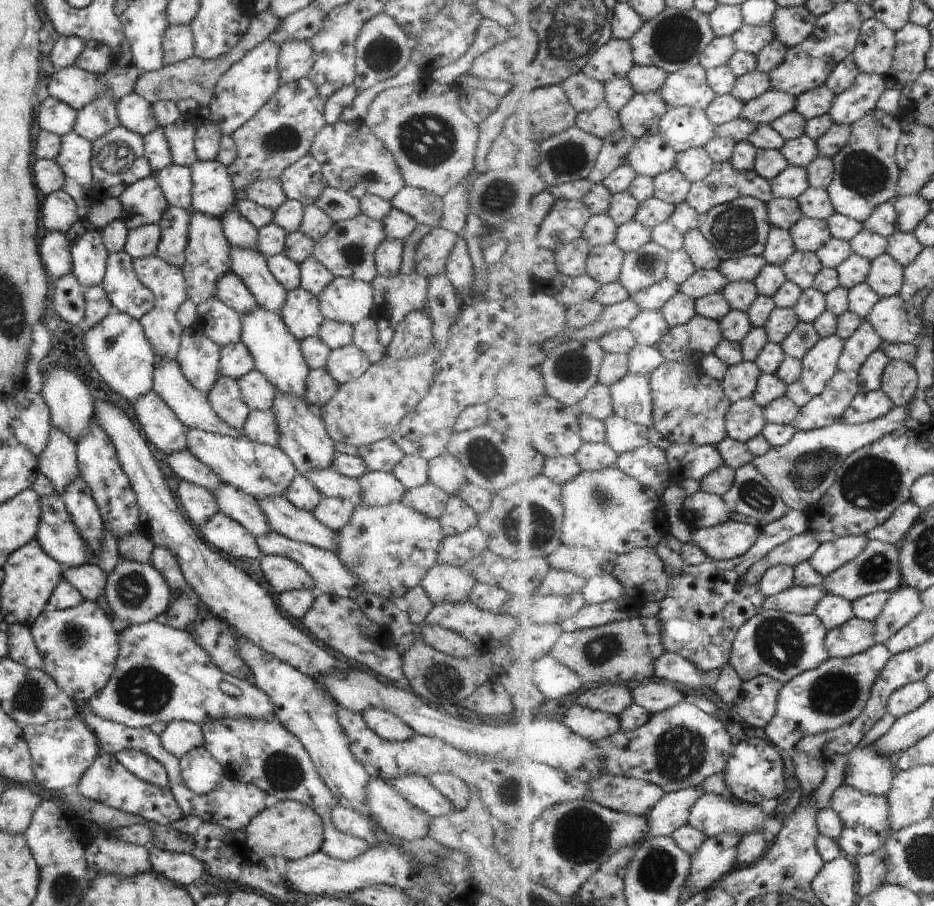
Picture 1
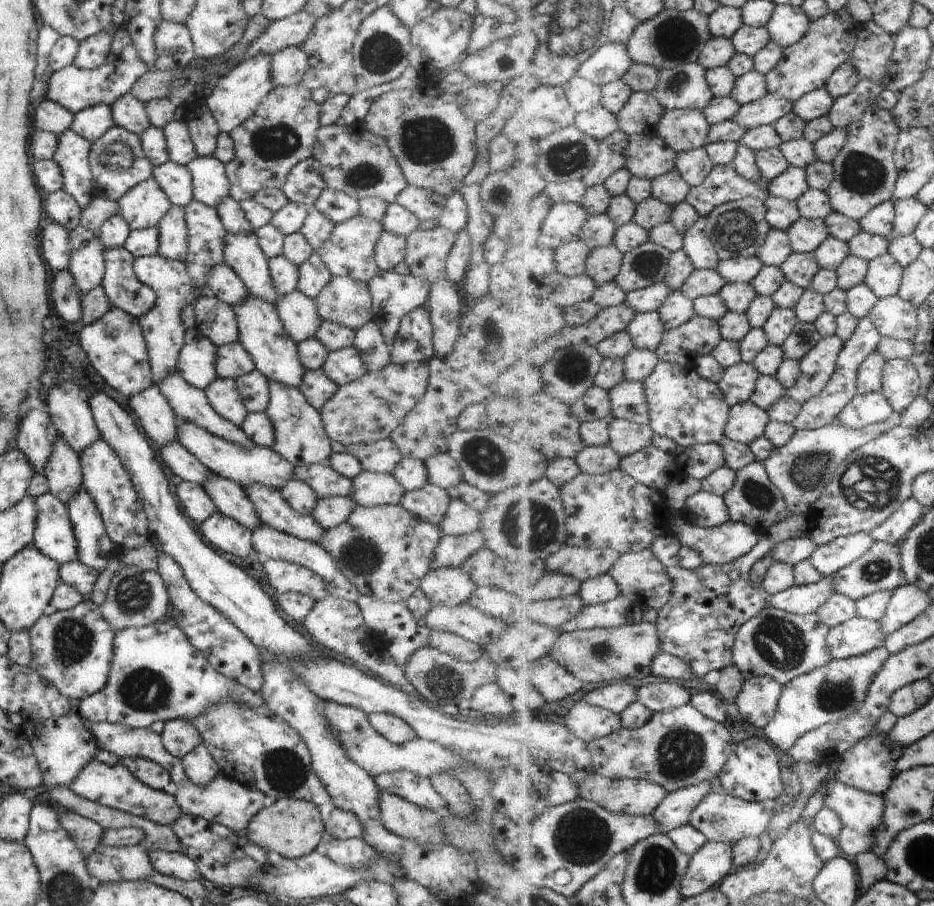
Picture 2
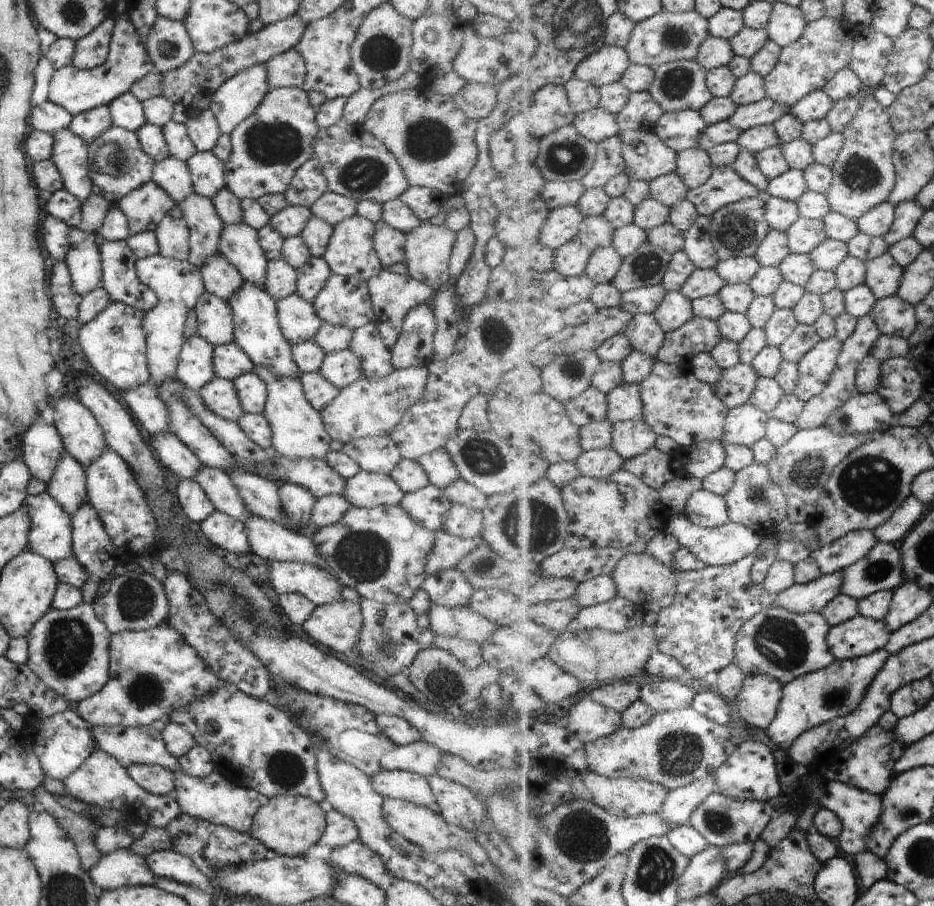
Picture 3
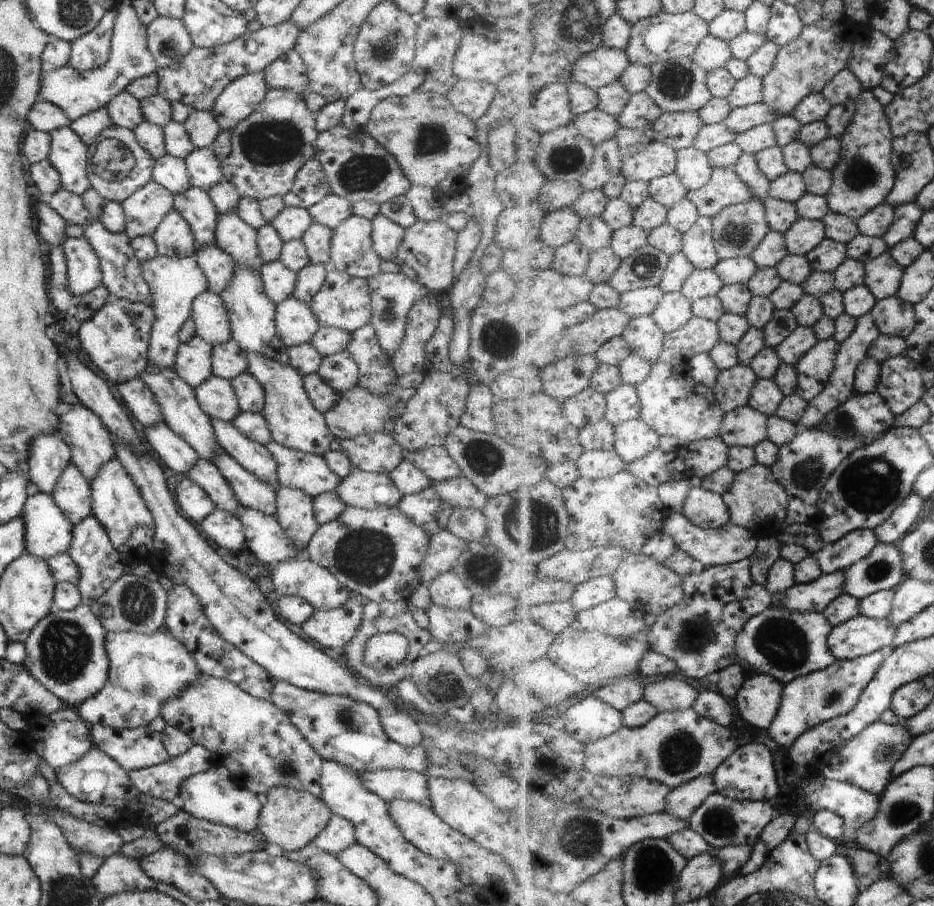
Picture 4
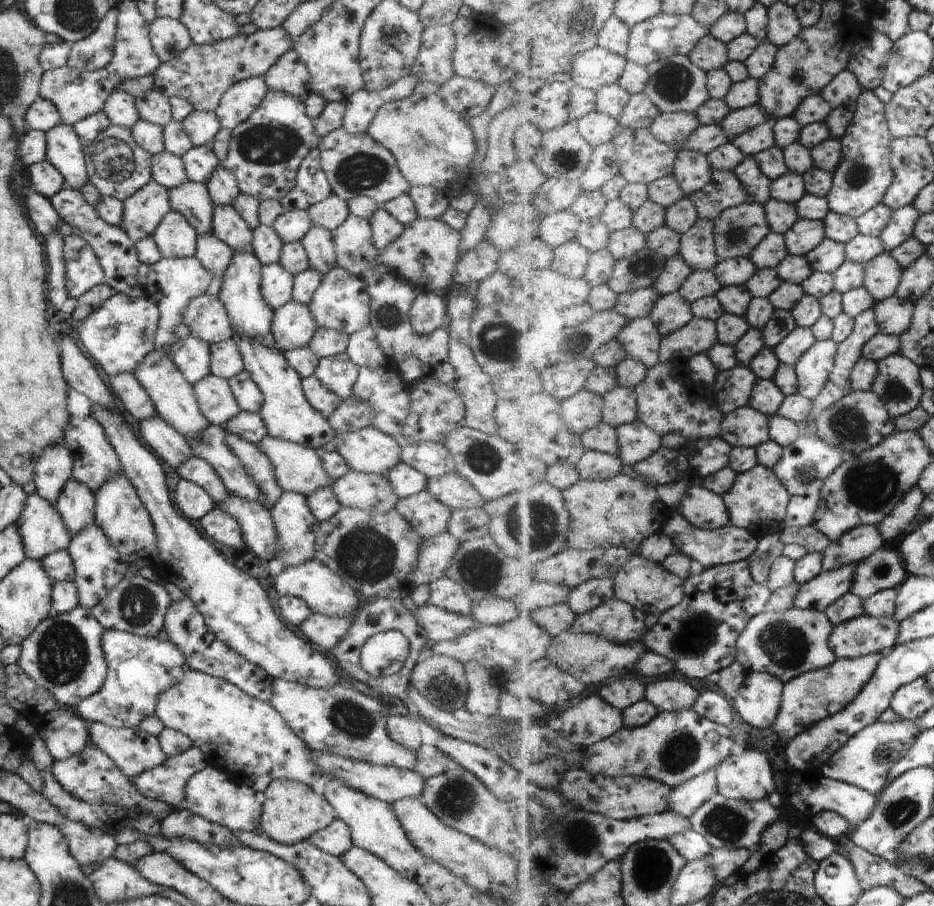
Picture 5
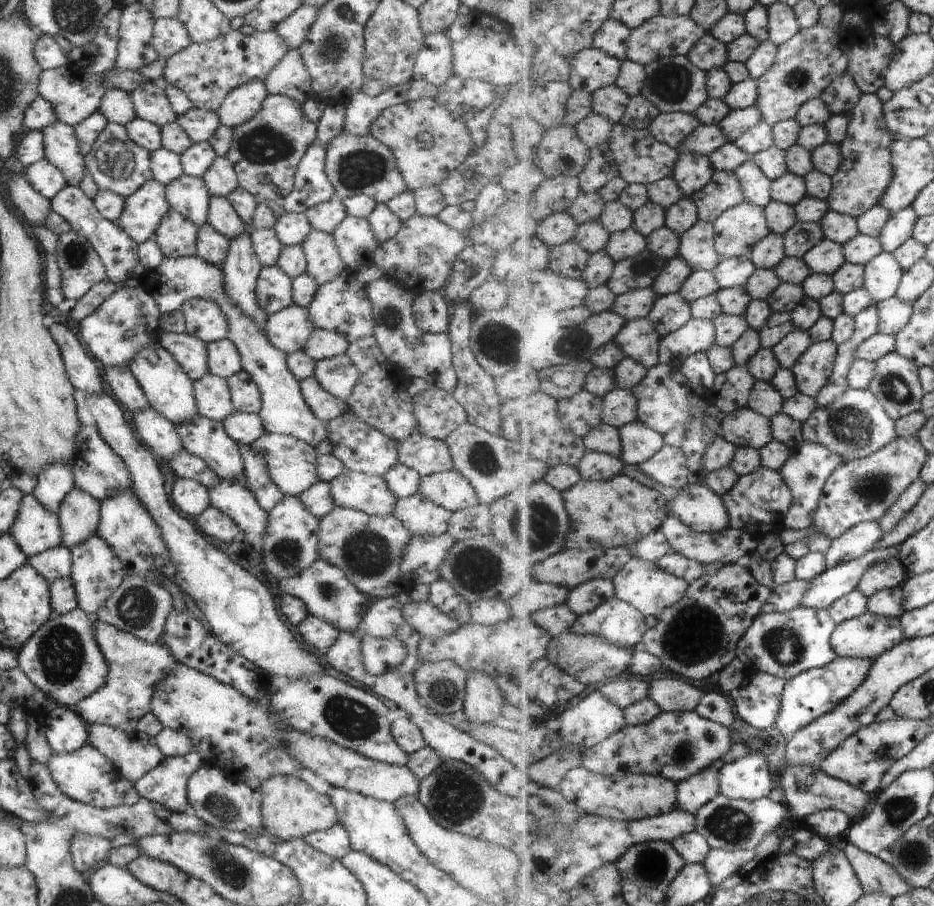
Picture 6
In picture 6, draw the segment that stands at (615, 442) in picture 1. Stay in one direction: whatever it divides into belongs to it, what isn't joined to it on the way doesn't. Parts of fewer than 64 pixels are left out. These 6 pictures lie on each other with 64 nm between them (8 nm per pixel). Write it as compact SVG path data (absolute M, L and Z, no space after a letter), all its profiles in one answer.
M638 420L620 428L620 432L624 443L622 459L628 464L643 464L665 446L664 435Z

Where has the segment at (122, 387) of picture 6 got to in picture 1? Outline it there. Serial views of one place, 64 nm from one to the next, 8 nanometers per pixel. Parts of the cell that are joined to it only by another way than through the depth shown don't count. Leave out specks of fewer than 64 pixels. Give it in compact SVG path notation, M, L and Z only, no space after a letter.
M153 390L137 398L131 405L146 440L159 452L165 455L186 450L187 442L183 436L185 427Z

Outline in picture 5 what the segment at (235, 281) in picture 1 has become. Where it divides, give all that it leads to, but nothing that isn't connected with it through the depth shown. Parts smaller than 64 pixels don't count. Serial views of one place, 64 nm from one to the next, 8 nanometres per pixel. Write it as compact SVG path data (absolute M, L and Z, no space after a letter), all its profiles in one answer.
M205 234L205 236L196 235L196 258L201 266L211 274L214 279L214 288L221 281L221 276L231 260L233 251L227 244L223 244L217 236Z

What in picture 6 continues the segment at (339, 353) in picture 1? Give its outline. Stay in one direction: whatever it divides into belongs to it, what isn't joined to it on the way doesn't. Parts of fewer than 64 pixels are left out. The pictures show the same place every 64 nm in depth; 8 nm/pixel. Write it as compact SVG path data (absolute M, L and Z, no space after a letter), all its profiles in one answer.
M346 355L315 362L312 377L325 392L345 401L357 382L357 369Z

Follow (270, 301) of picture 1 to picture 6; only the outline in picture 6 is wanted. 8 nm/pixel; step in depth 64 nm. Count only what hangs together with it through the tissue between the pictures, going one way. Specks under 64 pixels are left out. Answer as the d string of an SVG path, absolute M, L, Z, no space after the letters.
M209 196L209 204L207 206L207 224L217 230L219 234L225 236L227 240L233 240L235 236L239 236L241 232L248 229L241 219L237 216L233 207L227 202L226 198L219 196Z

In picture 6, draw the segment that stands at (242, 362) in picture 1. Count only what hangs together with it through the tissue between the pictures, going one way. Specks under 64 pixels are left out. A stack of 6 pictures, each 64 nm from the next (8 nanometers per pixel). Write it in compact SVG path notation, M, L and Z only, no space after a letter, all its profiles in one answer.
M229 339L205 343L207 349L207 370L212 375L227 379L242 368L239 353Z

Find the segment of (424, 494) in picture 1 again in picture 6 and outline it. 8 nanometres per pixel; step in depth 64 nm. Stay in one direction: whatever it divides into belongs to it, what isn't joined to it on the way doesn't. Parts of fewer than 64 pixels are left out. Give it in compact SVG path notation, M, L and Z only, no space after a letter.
M415 493L396 499L392 515L403 523L412 536L439 536L447 532L451 513Z

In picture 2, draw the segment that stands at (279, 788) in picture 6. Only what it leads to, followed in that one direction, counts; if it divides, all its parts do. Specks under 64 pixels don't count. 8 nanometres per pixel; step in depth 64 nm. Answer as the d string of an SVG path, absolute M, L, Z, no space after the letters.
M279 798L268 806L263 807L254 817L249 821L249 826L245 830L247 840L255 846L259 846L261 850L265 852L277 852L280 857L285 859L295 859L313 851L315 846L319 844L319 841L324 837L324 825L321 822L321 816L317 811L316 806L311 802L305 802L305 800L299 800L297 798Z

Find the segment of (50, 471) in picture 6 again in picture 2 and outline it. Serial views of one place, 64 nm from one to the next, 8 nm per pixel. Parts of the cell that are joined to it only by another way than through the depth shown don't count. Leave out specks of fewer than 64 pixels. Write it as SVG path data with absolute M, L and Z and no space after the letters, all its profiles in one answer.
M27 410L17 427L15 436L16 449L25 456L33 472L43 474L45 462L53 450L53 440L57 438L56 430L49 416L39 410Z

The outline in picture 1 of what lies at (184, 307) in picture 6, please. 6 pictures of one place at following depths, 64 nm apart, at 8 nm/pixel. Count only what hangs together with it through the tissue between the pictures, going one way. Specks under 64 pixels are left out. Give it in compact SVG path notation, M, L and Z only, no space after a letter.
M208 298L195 305L197 326L211 342L218 347L240 342L241 325L239 315L219 302L217 298Z

